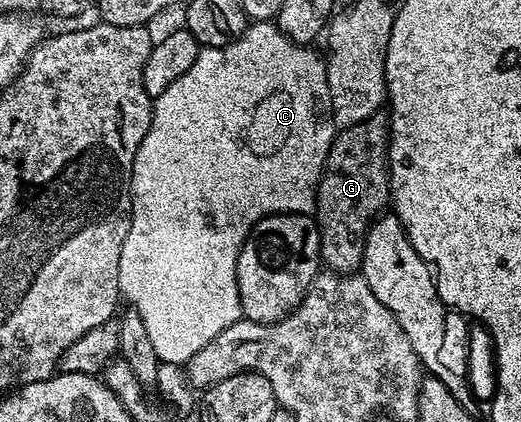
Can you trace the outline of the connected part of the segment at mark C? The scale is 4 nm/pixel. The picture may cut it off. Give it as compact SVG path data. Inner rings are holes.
M255 21L247 24L242 36L224 47L199 48L196 63L164 91L164 95L153 98L154 114L148 127L148 135L140 143L136 151L136 159L132 167L130 180L130 202L132 203L132 219L128 227L128 239L124 239L124 251L120 251L120 279L118 292L125 304L138 312L144 319L144 328L148 330L148 340L155 349L159 362L163 366L185 366L186 362L196 355L196 351L204 351L220 331L232 327L232 323L243 320L240 307L240 291L236 279L236 263L246 242L250 228L261 217L271 213L301 213L310 215L315 212L318 203L318 184L322 172L326 170L328 151L334 142L336 126L332 115L332 95L328 91L328 75L325 60L318 58L317 48L298 45L288 39L278 29L274 21Z

